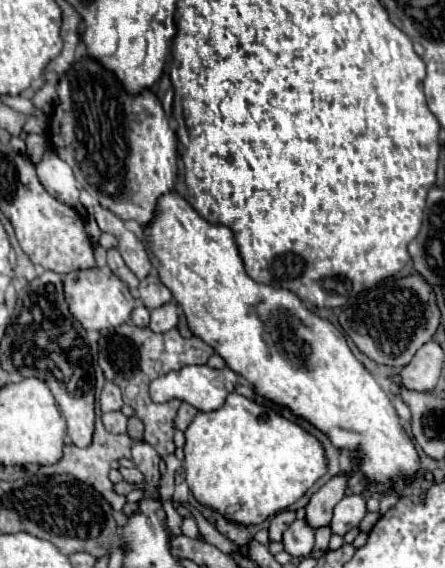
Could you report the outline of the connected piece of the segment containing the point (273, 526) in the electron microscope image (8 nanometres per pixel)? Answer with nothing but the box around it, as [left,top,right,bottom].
[268,511,296,541]

